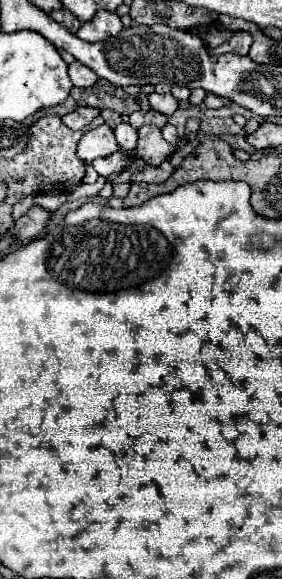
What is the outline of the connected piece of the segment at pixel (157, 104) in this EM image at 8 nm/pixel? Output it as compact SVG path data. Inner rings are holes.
M150 94L148 96L150 100L150 106L152 110L160 112L160 114L166 114L166 116L172 116L176 110L178 110L178 100L172 96L172 94Z

